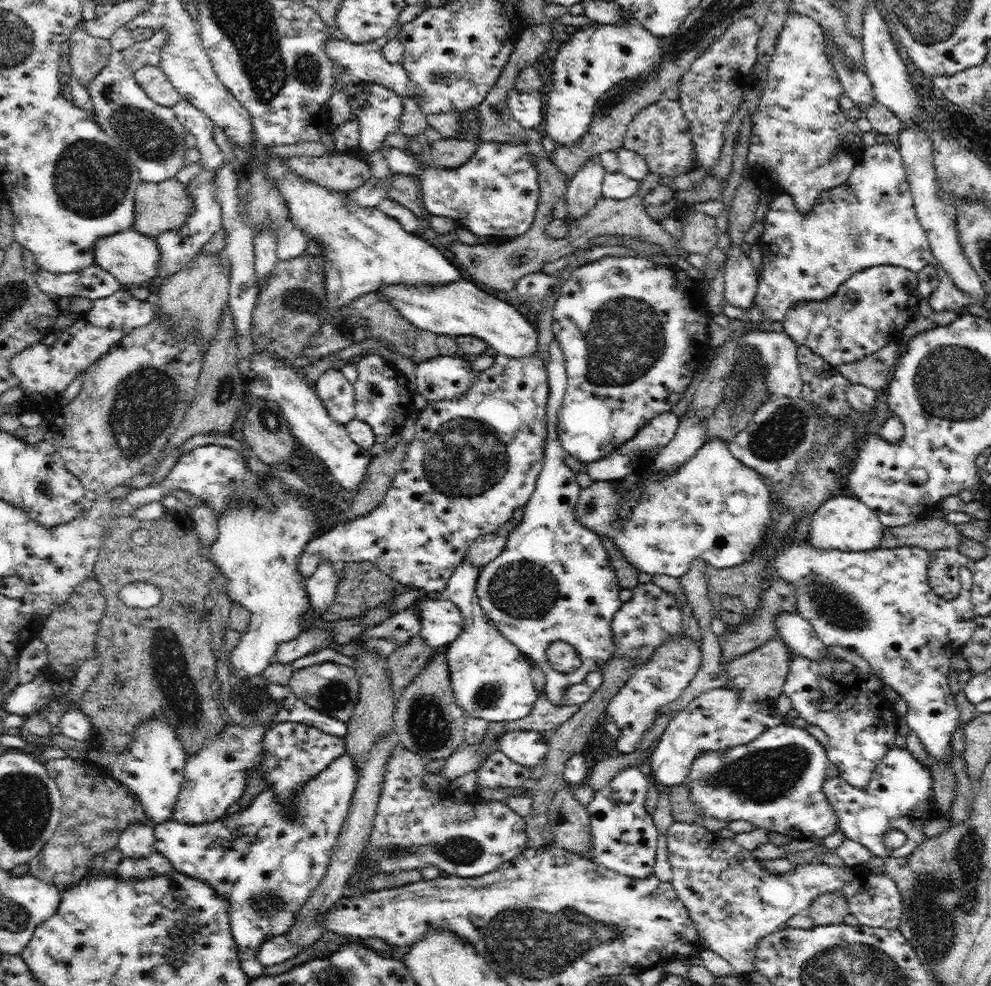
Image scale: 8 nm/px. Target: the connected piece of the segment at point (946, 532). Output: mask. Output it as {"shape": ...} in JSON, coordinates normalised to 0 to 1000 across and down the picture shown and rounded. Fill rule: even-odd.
{"shape":[[[936,526],[922,528],[909,534],[893,534],[888,555],[904,555],[912,553],[924,553],[933,556],[936,560],[951,557],[965,557],[969,554],[969,546],[972,544],[959,532],[957,527]]]}

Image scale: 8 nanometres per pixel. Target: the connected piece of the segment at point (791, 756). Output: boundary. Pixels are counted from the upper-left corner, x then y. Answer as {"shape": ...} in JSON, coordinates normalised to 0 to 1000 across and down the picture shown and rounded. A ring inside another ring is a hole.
{"shape":[[[790,732],[772,740],[755,755],[747,755],[731,763],[706,763],[696,777],[691,795],[697,800],[701,819],[713,831],[736,835],[751,832],[759,835],[762,840],[787,844],[803,853],[818,853],[820,848],[829,851],[848,840],[846,828],[830,803],[836,773],[834,760],[825,749],[821,749],[811,737]]]}

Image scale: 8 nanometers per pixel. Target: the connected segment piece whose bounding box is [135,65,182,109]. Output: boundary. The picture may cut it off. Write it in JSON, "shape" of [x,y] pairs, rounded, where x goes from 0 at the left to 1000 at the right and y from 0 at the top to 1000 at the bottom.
{"shape":[[[145,66],[136,73],[136,80],[148,97],[162,108],[174,111],[184,100],[160,66]]]}

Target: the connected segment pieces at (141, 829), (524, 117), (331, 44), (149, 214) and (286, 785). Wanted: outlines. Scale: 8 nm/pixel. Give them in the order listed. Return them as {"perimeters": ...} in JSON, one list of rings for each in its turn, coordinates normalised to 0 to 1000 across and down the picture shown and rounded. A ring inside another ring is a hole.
{"perimeters":[[[[136,835],[125,841],[118,857],[123,863],[123,871],[149,869],[157,862],[155,839],[151,835]]],[[[519,90],[514,93],[512,105],[519,120],[529,130],[546,132],[549,124],[549,108],[544,95],[533,95]]],[[[426,4],[410,5],[403,14],[399,25],[386,38],[380,39],[377,43],[357,45],[349,40],[331,40],[328,47],[330,58],[345,67],[346,71],[349,71],[351,75],[359,77],[363,83],[368,82],[369,84],[384,85],[398,92],[404,99],[410,97],[418,100],[420,103],[424,103],[424,94],[421,93],[420,85],[414,81],[414,78],[411,76],[405,64],[395,64],[387,59],[386,49],[392,41],[402,38],[402,30],[406,28],[406,24],[418,20],[426,11],[428,11]]],[[[178,181],[159,186],[142,184],[137,190],[135,207],[134,231],[154,242],[161,239],[161,236],[168,235],[168,233],[182,231],[196,213],[194,198],[190,198],[187,186],[183,186]]],[[[295,731],[279,733],[268,740],[264,751],[264,771],[262,771],[262,785],[268,800],[274,801],[280,813],[286,817],[288,830],[297,832],[299,820],[299,803],[307,799],[315,789],[319,789],[331,776],[348,763],[348,747],[333,745],[322,738],[307,733]]]]}

